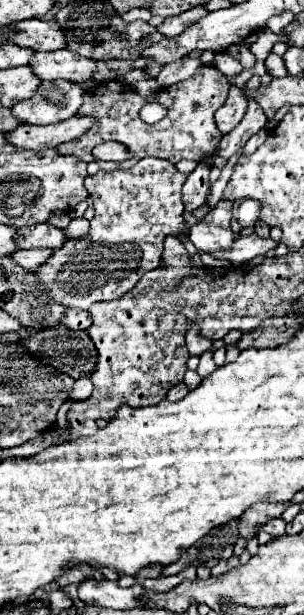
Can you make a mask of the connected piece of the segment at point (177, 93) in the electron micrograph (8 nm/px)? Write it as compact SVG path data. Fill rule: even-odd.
M200 66L192 78L178 82L178 84L172 84L172 86L166 86L148 98L140 96L136 90L132 90L124 82L116 82L116 80L102 82L96 88L84 92L84 104L78 110L78 114L98 116L100 122L96 126L92 126L80 138L76 138L74 142L66 142L66 144L58 146L56 150L60 154L72 154L76 158L82 158L84 162L94 160L92 148L100 142L116 140L116 142L122 142L124 146L128 146L132 150L132 154L134 154L132 160L128 160L124 164L100 162L100 166L104 170L116 170L116 168L126 170L126 168L134 166L140 158L146 158L146 156L162 158L162 160L168 160L174 164L178 160L200 162L204 158L210 158L218 150L218 144L222 140L222 132L216 126L214 112L218 110L220 104L226 102L228 86L230 86L228 80L214 66ZM146 102L160 102L162 106L166 106L166 110L168 110L166 118L162 118L156 124L146 124L140 118L140 108Z

